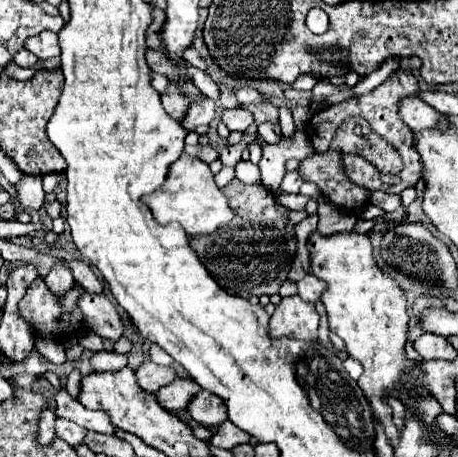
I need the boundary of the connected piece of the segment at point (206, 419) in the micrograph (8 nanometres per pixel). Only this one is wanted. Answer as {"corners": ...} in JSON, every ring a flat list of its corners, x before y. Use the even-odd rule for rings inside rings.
{"corners":[[204,389,198,395,194,395,194,399,190,399,186,411,194,421,198,421,204,427,220,425,228,417,224,411,224,401]]}

